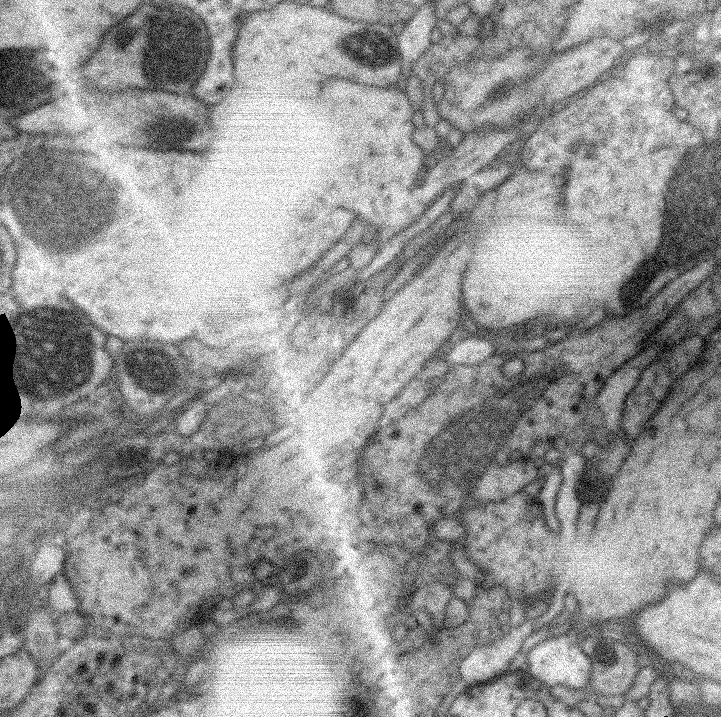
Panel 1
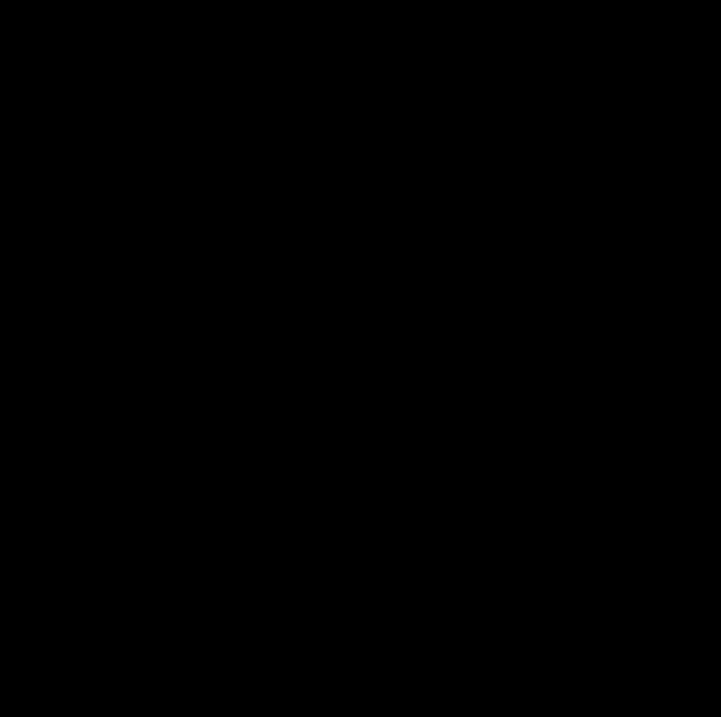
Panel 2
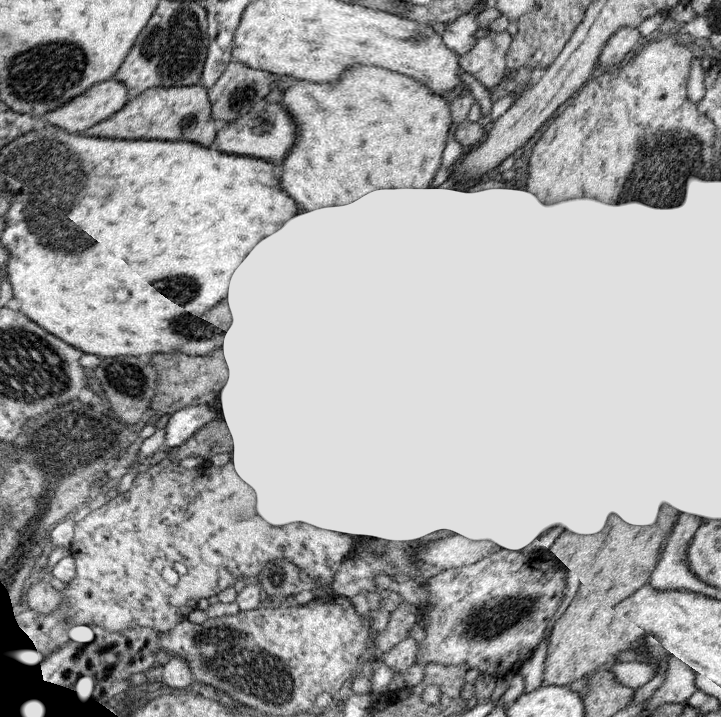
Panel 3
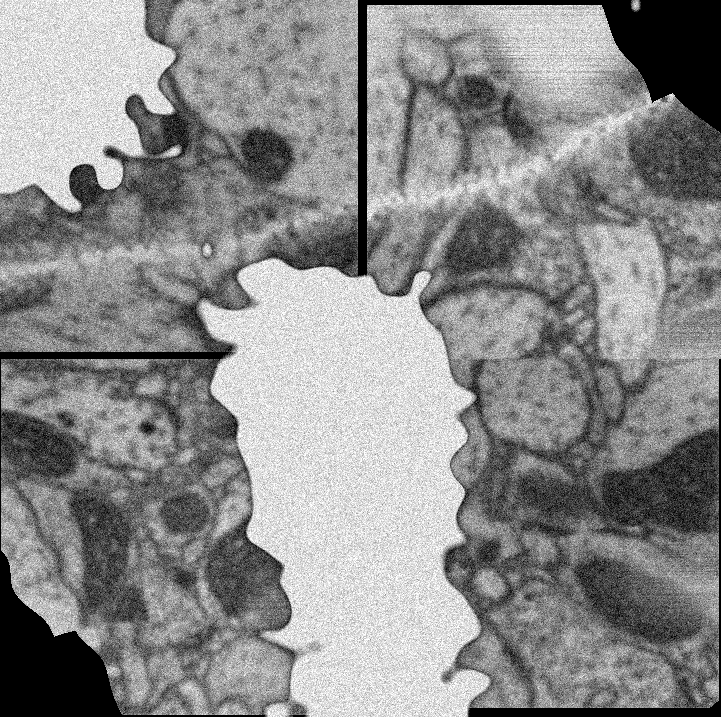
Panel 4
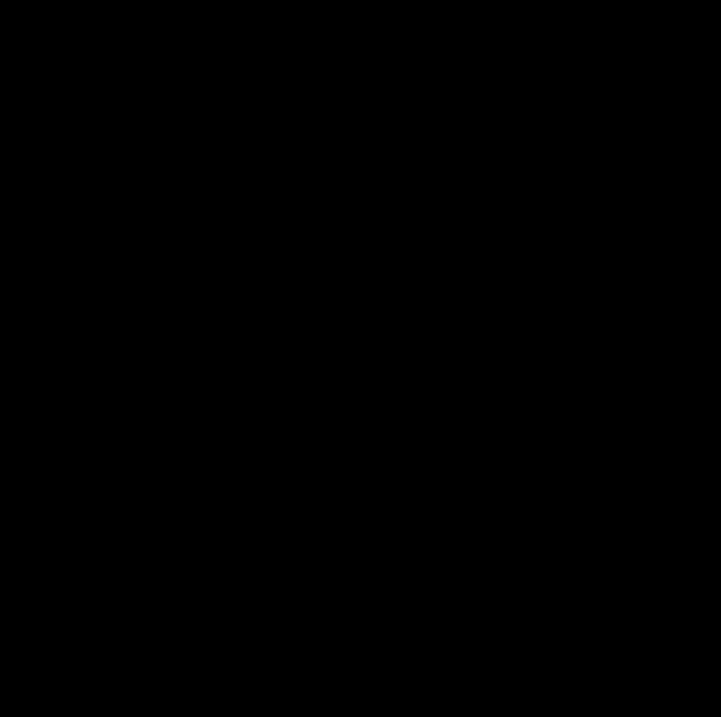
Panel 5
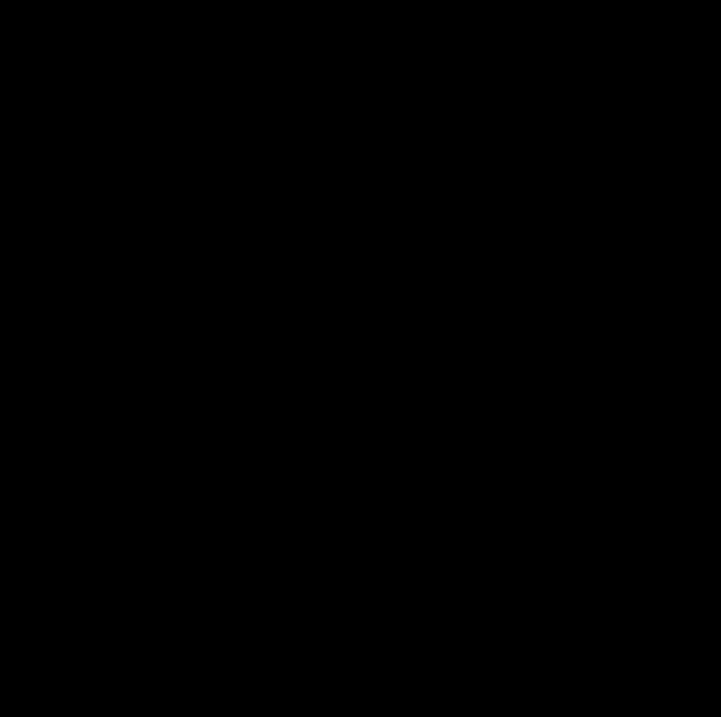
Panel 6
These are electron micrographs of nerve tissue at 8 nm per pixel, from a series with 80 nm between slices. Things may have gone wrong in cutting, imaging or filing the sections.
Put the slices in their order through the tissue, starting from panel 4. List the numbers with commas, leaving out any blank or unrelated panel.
4, 3, 1

